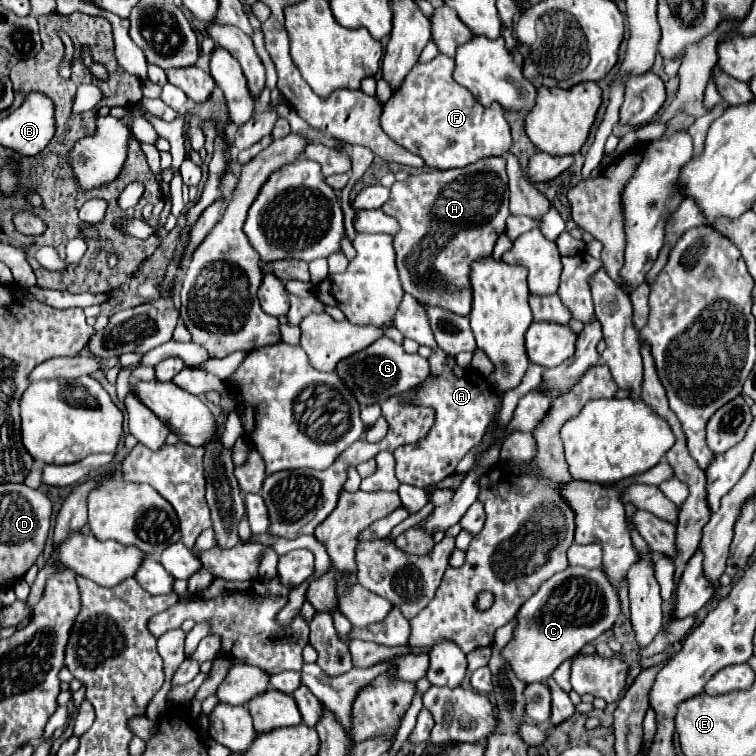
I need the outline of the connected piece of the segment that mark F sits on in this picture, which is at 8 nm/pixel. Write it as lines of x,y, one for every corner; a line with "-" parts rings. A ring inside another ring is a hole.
438,54
428,63
418,63
402,85
384,103
380,127
398,145
420,155
432,169
454,169
484,157
506,155
512,145
510,125
500,107
482,107
472,93
452,77
454,59

